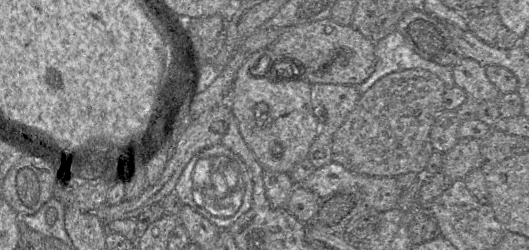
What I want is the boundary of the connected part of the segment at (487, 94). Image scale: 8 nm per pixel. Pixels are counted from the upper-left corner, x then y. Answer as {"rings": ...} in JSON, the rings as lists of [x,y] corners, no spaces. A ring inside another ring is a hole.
{"rings":[[[461,58],[452,67],[455,85],[477,102],[498,100],[500,92],[488,79],[485,67],[471,58]]]}

